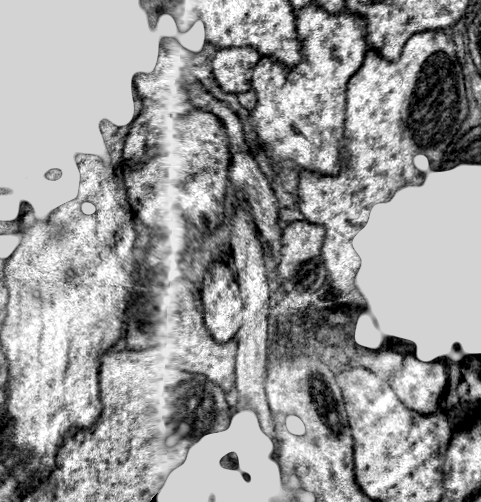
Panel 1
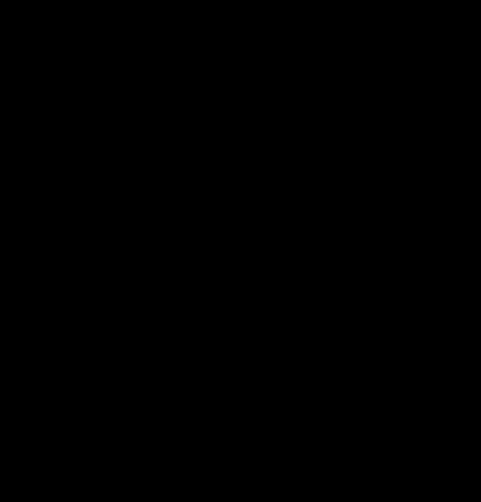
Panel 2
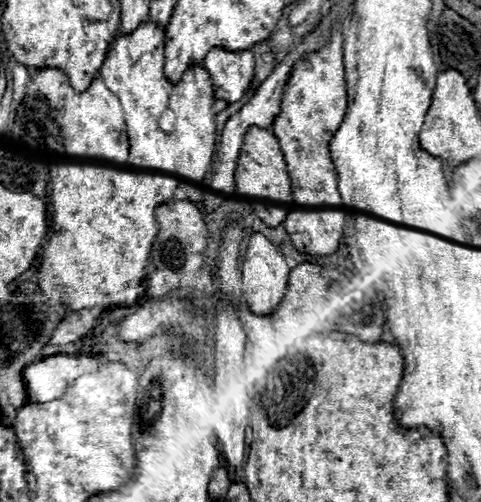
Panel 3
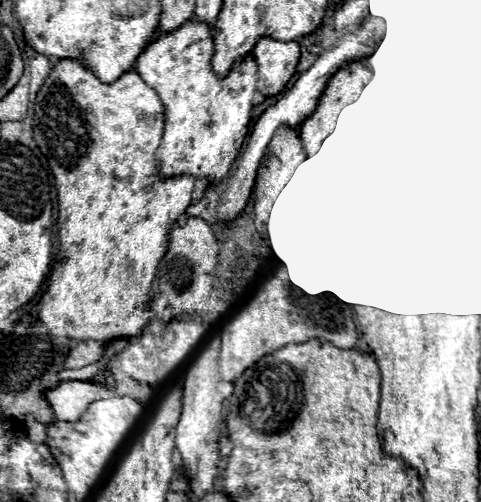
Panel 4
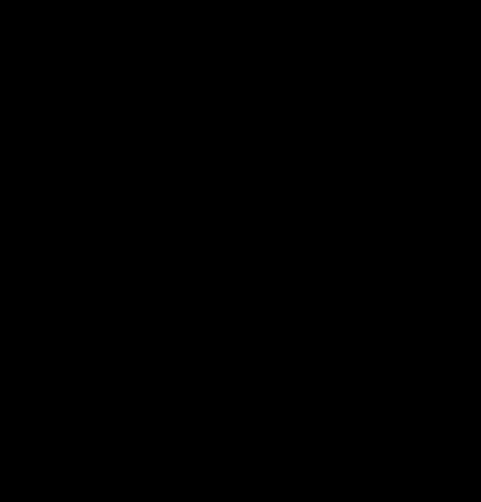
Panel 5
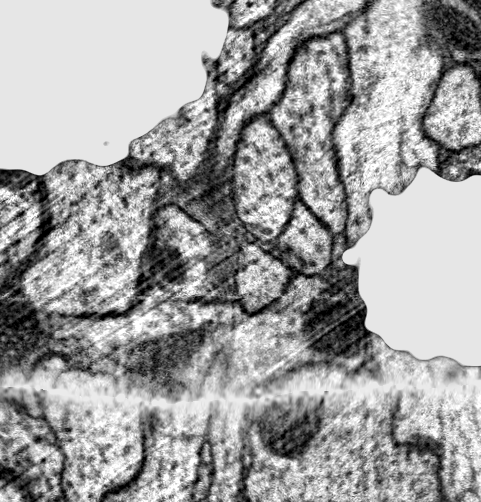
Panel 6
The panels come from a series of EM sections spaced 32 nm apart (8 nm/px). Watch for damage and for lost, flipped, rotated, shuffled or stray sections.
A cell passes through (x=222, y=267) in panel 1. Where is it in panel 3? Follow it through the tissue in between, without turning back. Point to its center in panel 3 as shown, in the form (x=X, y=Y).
(x=265, y=275)

